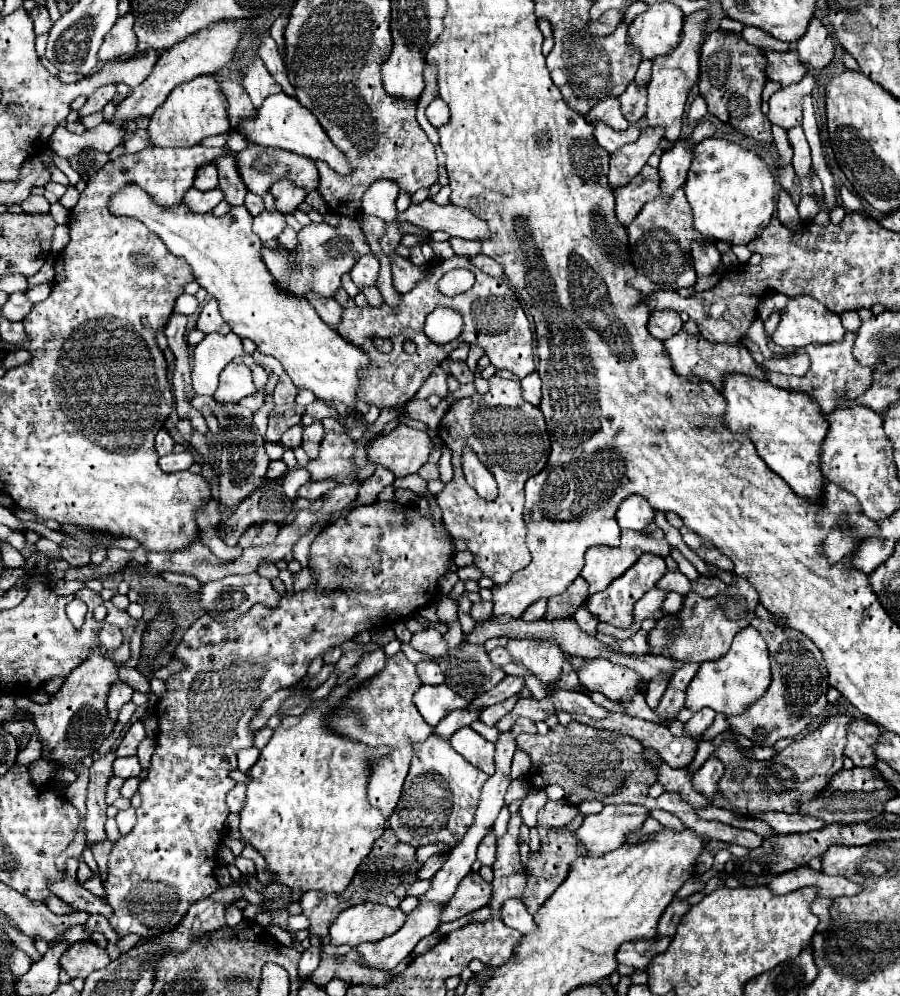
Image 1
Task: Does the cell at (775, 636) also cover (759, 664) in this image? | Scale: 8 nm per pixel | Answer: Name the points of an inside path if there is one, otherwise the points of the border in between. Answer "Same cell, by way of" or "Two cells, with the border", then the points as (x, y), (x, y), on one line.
Two cells, with the border (727, 717), (744, 713), (767, 692), (771, 684), (772, 673), (767, 642), (757, 629), (750, 626)

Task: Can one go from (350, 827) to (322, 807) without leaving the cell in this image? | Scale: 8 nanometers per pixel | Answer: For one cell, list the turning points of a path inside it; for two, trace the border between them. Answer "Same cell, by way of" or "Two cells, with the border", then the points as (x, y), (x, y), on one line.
Same cell, by way of (334, 820)

